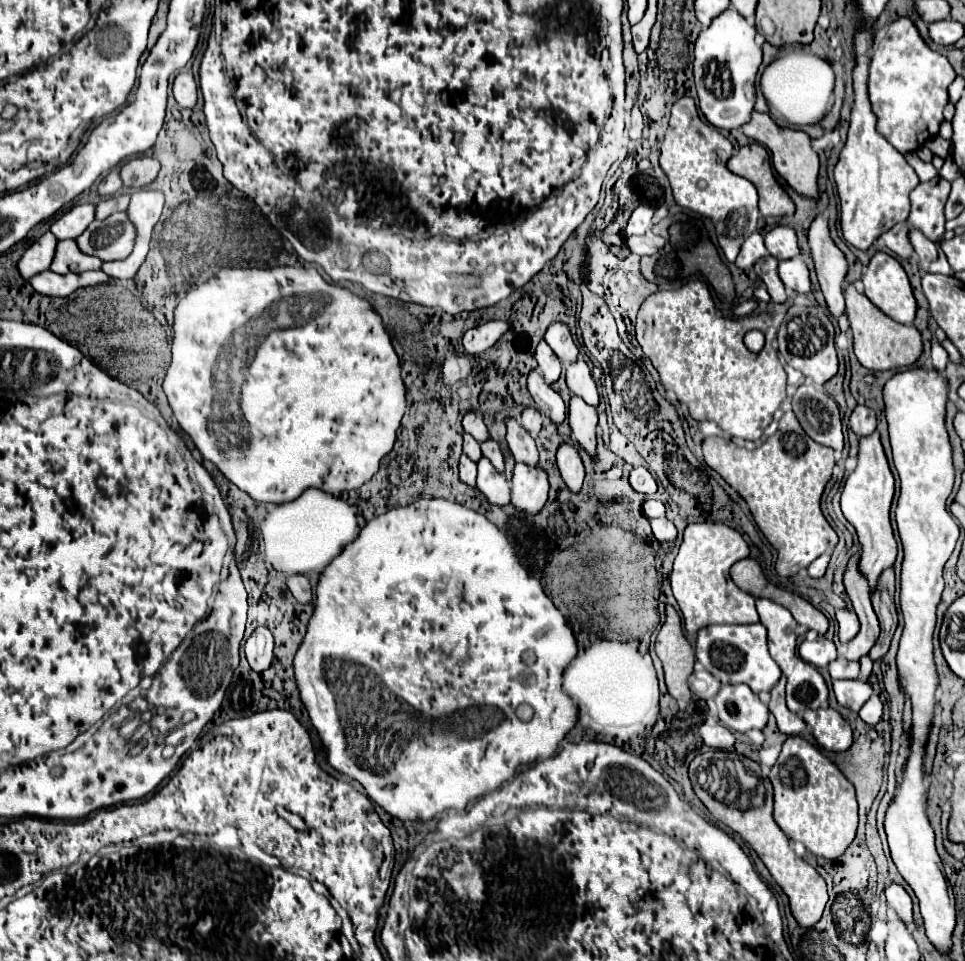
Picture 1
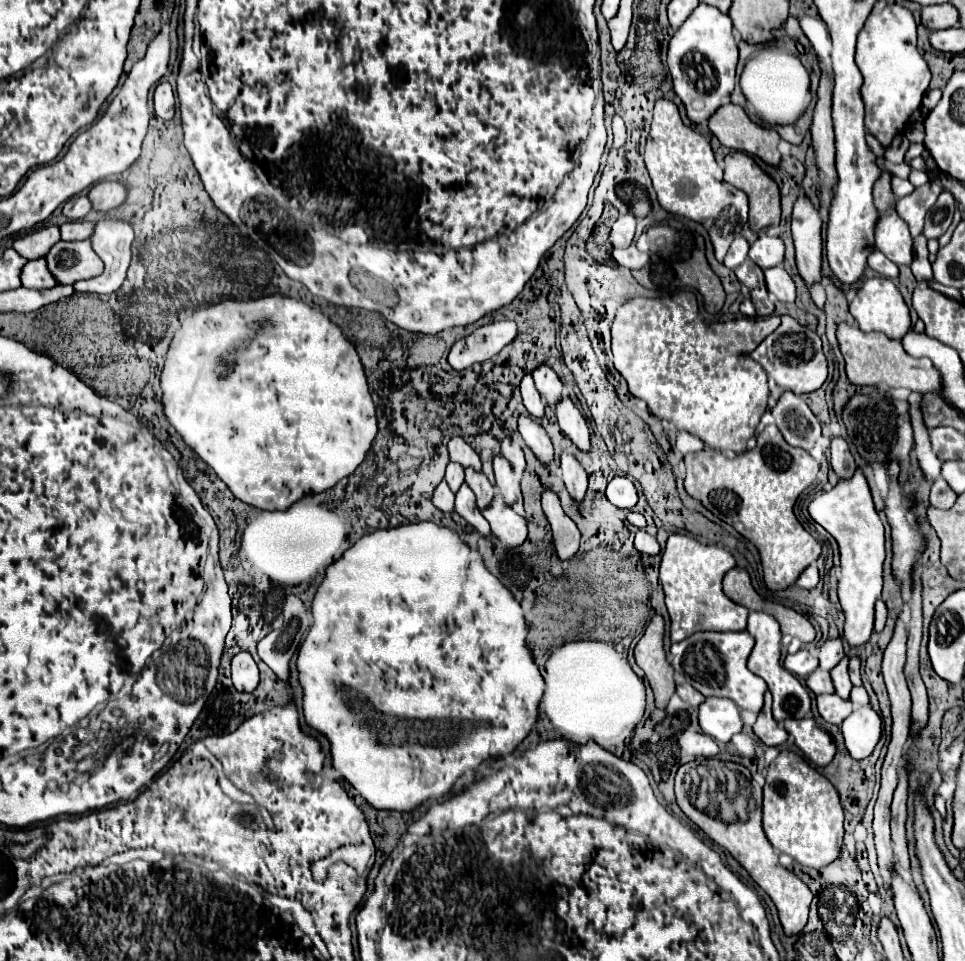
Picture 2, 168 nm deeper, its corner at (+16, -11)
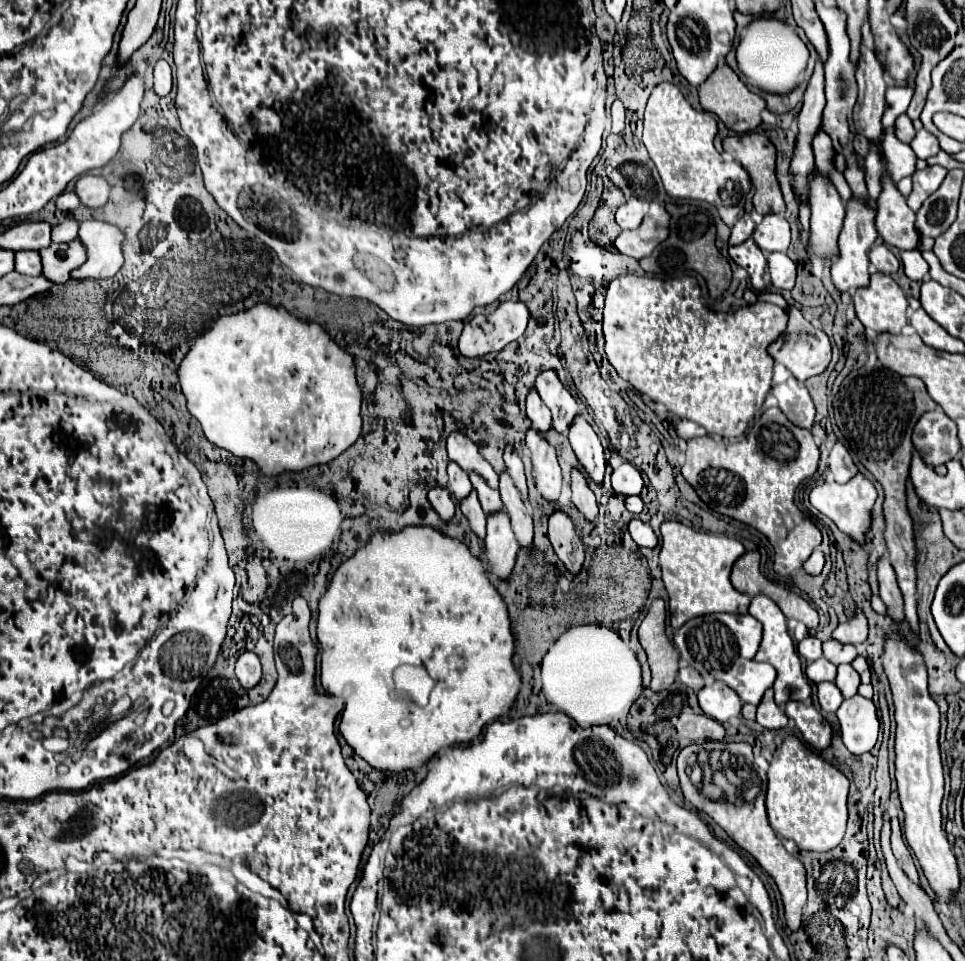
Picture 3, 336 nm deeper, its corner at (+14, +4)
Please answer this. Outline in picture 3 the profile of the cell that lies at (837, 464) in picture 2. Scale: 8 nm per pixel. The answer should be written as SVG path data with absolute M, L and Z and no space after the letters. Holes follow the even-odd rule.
M836 443L834 449L830 451L830 465L828 465L828 469L834 475L836 483L846 483L846 481L850 481L858 473L856 465L852 463L850 453L846 451L846 447L842 443Z

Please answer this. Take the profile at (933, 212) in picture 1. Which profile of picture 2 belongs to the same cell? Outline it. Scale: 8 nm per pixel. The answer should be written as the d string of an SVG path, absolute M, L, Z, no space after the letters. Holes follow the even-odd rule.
M924 184L916 188L912 194L904 196L896 204L896 212L900 212L900 218L910 226L912 238L920 236L924 230L924 216L930 210L930 206L936 202L938 194L942 192L940 184Z

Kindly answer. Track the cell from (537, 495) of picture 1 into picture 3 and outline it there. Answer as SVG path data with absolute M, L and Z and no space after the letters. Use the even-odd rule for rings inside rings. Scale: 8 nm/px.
M504 511L494 513L488 517L488 533L486 533L486 555L490 571L498 579L510 579L510 573L514 569L514 561L518 555L518 541L512 533L510 519Z

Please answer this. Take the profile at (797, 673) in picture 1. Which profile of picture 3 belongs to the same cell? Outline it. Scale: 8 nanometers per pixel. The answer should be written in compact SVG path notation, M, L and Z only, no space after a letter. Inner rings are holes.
M758 595L758 597L752 599L750 615L756 617L764 625L764 637L762 637L760 649L758 649L758 653L756 653L754 659L756 661L766 661L766 663L770 663L778 671L778 677L774 681L774 699L776 699L776 703L778 705L784 705L786 701L792 701L792 699L794 701L808 699L810 693L812 693L810 681L808 681L808 677L802 671L800 657L798 657L796 647L794 647L794 643L792 643L792 639L790 639L790 635L786 631L786 617L780 611L780 607L772 599L768 599L764 595Z

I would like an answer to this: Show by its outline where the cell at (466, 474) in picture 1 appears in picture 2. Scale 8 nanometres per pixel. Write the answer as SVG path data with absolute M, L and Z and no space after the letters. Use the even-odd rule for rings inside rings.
M444 480L438 484L438 488L434 490L434 498L432 498L434 506L442 512L452 512L454 510L454 492L448 488L448 484L444 484Z

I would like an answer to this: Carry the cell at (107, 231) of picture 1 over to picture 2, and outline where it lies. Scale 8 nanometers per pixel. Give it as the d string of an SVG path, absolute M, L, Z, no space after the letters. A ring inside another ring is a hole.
M72 240L72 242L56 242L54 248L46 254L48 268L60 284L74 284L78 280L94 278L102 272L104 262L96 252L92 252L92 242L88 240Z

